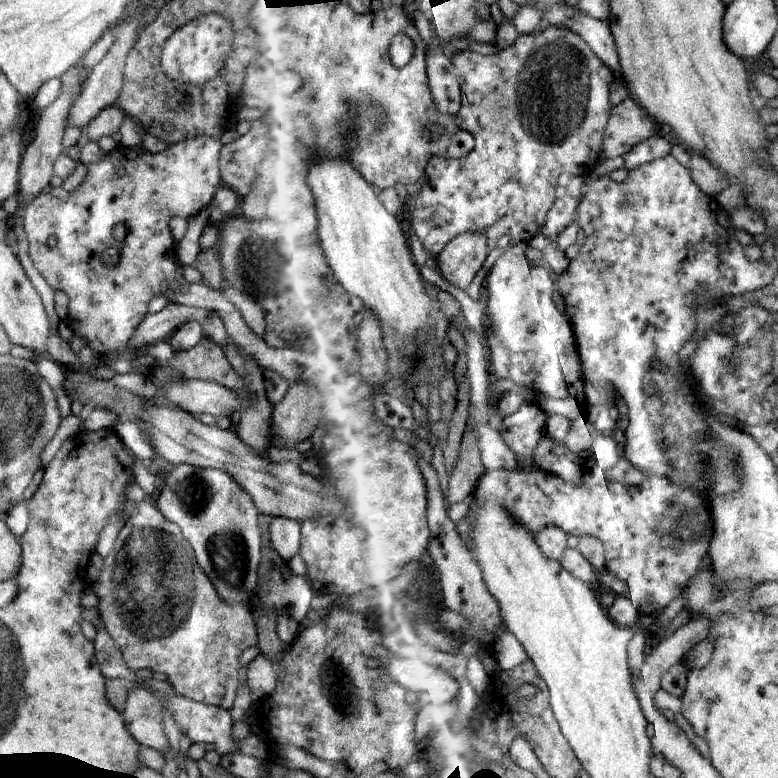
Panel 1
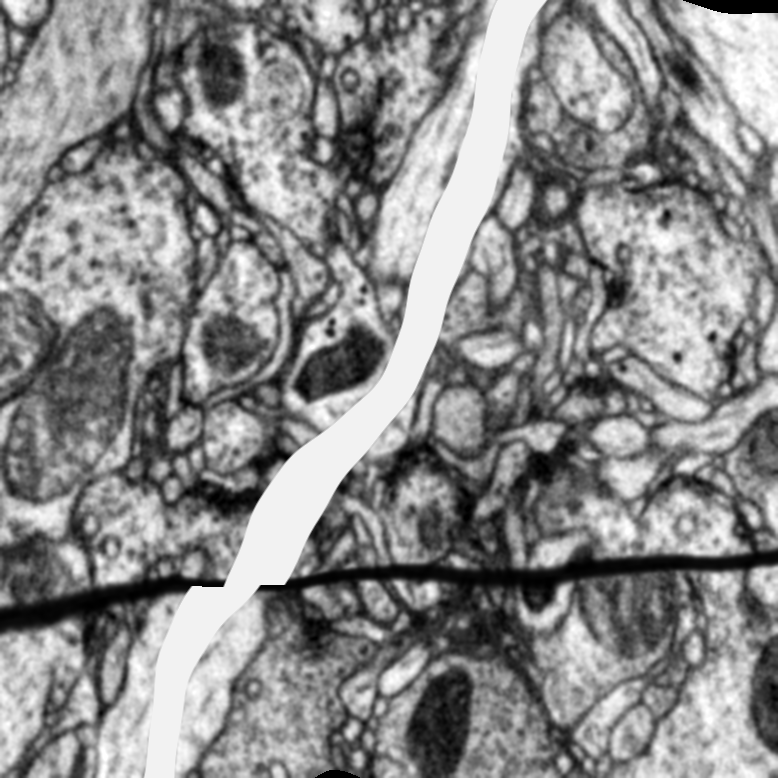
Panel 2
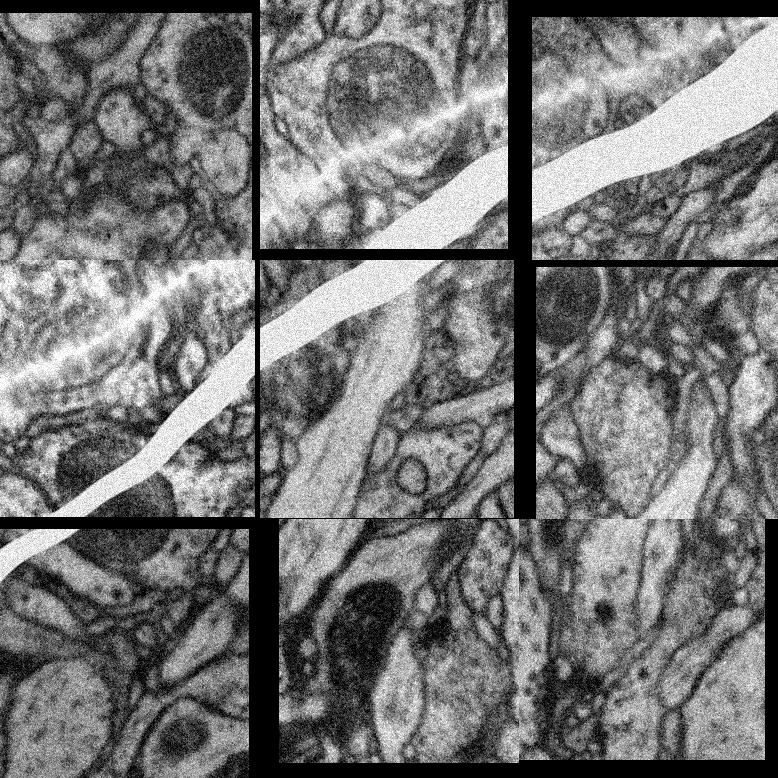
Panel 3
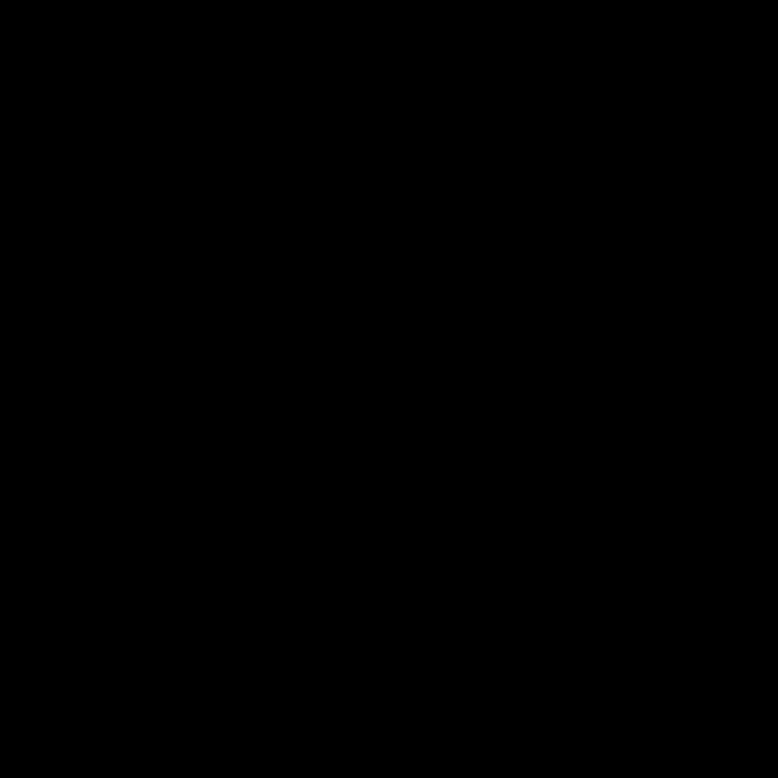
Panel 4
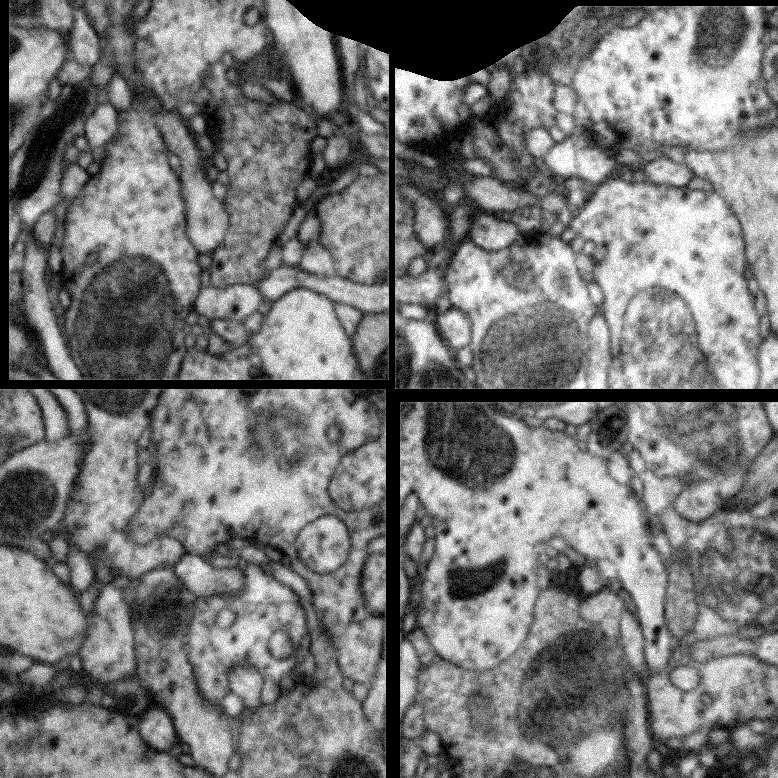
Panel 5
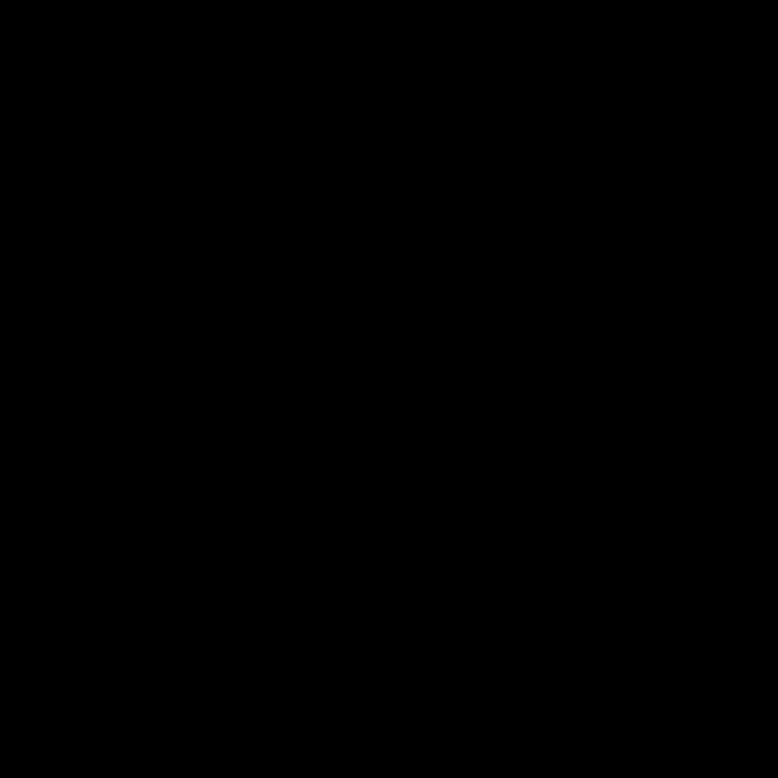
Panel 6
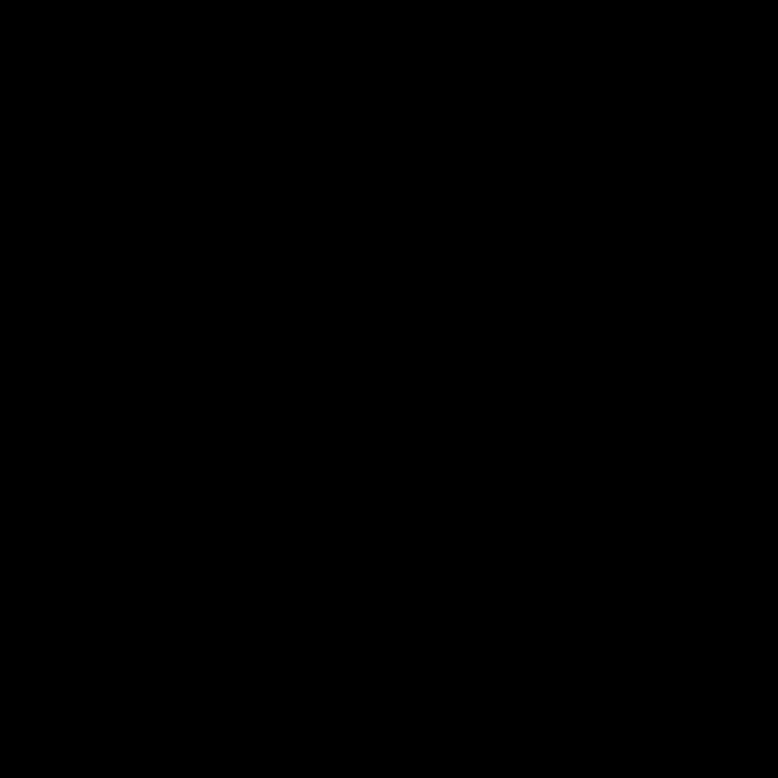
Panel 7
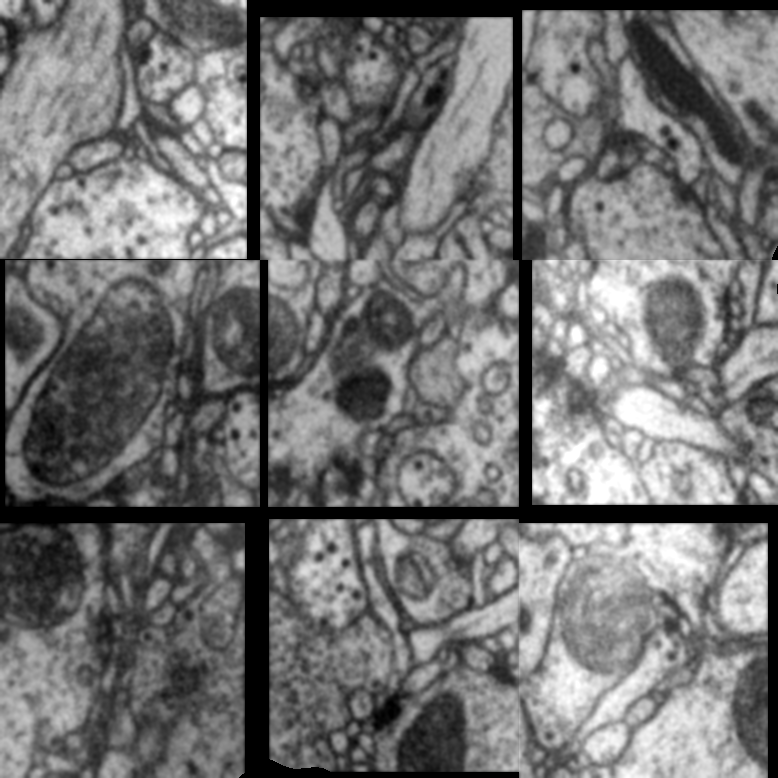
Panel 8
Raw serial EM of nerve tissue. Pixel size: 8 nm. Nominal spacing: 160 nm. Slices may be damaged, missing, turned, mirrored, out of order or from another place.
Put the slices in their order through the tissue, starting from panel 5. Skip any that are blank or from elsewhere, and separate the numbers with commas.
5, 8, 2, 1, 3

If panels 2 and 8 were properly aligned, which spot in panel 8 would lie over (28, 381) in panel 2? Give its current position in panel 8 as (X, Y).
(56, 370)

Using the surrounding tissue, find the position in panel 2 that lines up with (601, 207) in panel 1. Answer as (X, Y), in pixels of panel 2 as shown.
(171, 187)

